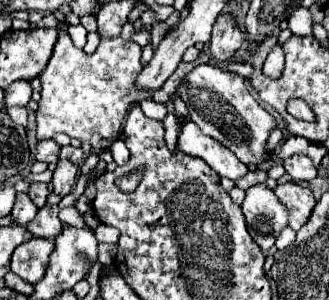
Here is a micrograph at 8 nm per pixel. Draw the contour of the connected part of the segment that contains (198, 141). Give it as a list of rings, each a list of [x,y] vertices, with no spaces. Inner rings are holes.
[[[187,122],[183,126],[183,130],[179,132],[177,144],[185,154],[203,158],[219,176],[239,180],[243,178],[243,174],[249,172],[249,168],[243,162],[239,162],[239,158],[235,158],[231,150],[227,150],[211,136],[205,136],[199,130],[199,126],[195,126],[195,122]]]

